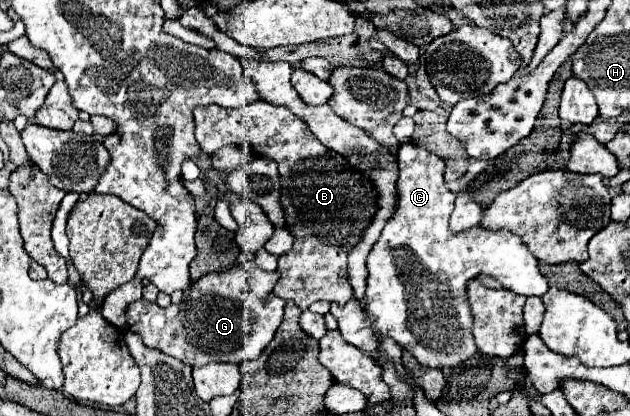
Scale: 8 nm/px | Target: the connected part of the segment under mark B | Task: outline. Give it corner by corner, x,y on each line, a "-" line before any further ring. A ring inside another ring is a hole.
264,100
244,108
198,106
194,120
196,142
206,154
214,154
228,144
238,144
246,154
276,160
280,168
280,200
286,228
294,236
294,248
278,258
280,282
276,294
282,300
296,302
300,310
308,310
318,300
336,302
338,306
352,300
354,292
346,278
346,258
350,246
362,238
362,230
370,224
376,210
376,190
370,180
352,170
340,154
322,146
306,122
286,106
274,106

